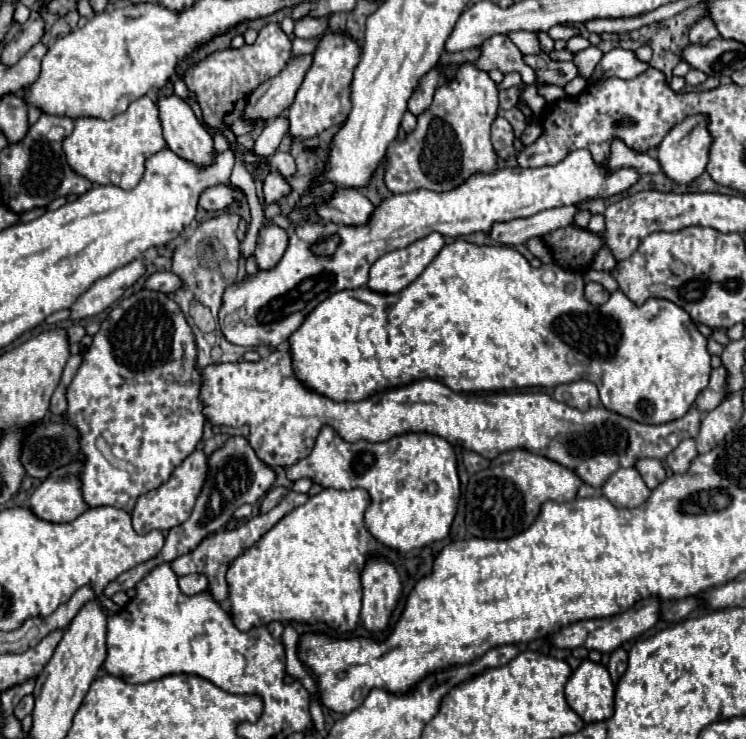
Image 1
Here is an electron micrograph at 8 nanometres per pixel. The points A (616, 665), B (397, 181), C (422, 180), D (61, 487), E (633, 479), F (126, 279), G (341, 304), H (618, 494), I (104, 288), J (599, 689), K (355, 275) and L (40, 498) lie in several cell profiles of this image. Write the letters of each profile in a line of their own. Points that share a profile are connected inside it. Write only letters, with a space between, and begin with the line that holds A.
A
B C
D L
E H
F I
G
J
K

